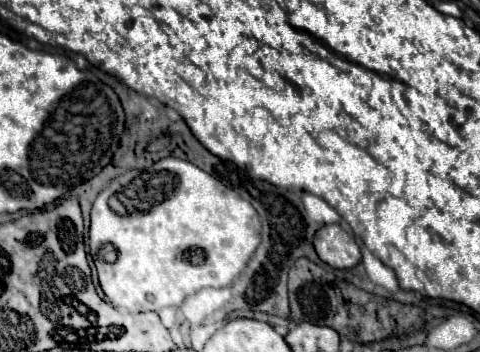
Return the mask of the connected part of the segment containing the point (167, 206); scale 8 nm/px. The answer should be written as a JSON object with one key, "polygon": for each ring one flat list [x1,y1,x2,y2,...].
{"polygon":[[165,157,159,159,157,163,153,163,149,169,133,169,127,171,119,177,115,177,93,201,93,209,91,209,91,227,89,227,89,253,93,257,93,263,97,267,97,275,99,275,99,283,103,293,107,295,107,299,115,305,115,307,123,307,127,311,159,311,163,307,177,307,183,303,183,299,203,287,227,287,233,283,233,279,239,275,239,271,245,267,245,263,249,261,249,257,255,253,259,241,261,241,261,221,257,211,253,209,253,205,245,199,239,197,237,191,233,191,231,187,223,185,219,179,215,179,213,175,205,173,203,169,199,169,197,165,177,159,177,157]]}

